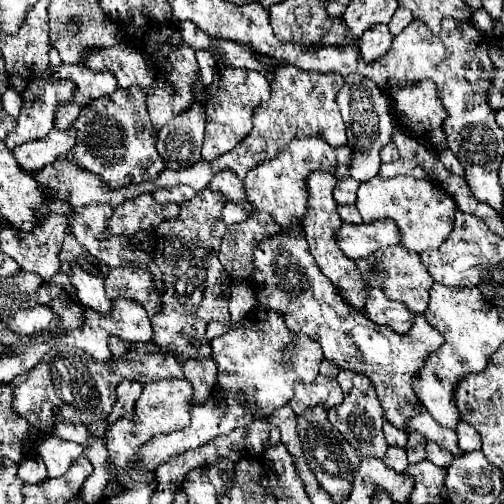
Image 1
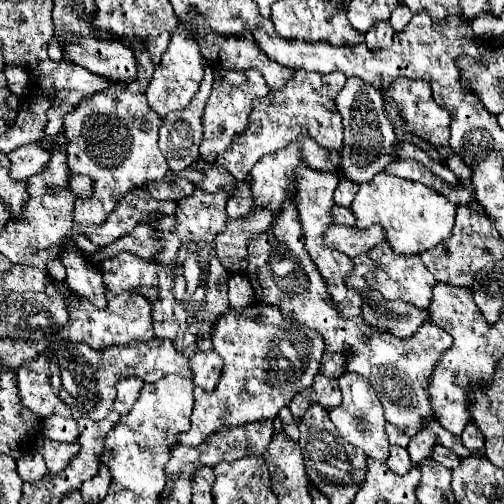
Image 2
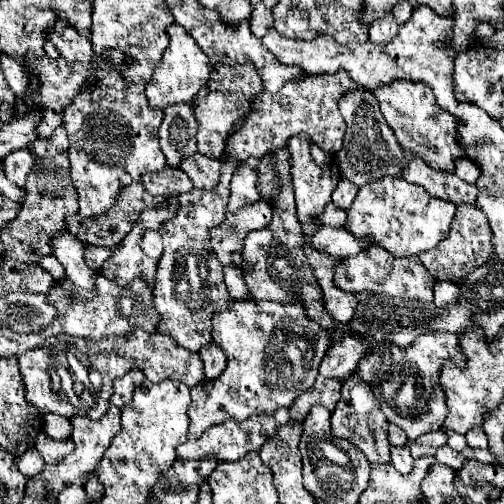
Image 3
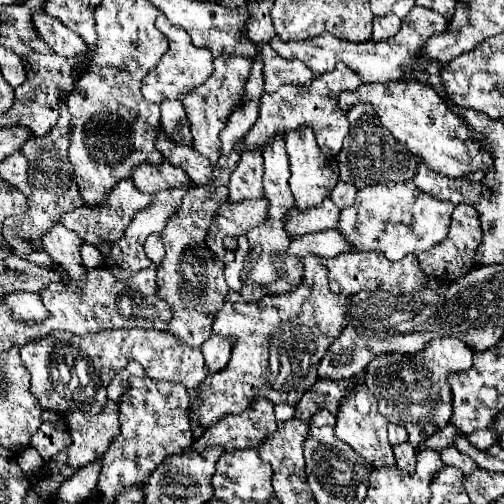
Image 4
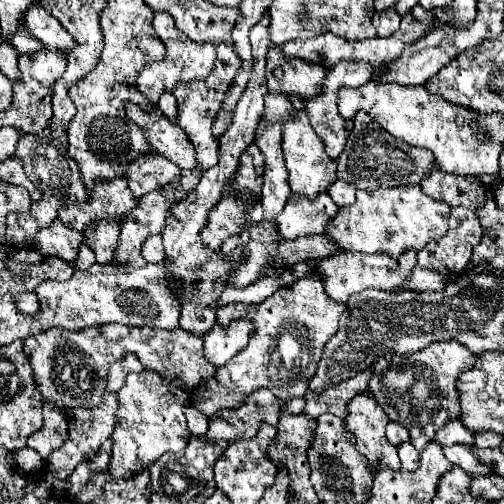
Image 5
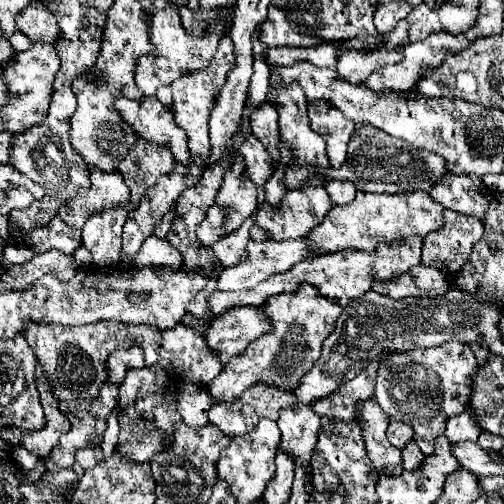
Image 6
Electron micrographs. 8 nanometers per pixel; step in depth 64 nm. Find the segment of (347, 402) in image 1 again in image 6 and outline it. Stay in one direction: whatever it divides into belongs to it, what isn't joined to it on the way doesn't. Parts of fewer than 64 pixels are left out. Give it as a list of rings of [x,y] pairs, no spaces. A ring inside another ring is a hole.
[[[368,398],[368,400],[360,400],[354,412],[356,412],[354,420],[360,424],[366,452],[374,468],[380,474],[392,474],[392,476],[402,474],[404,468],[402,468],[400,450],[394,448],[386,438],[386,428],[390,418],[384,414],[384,410],[372,398]]]

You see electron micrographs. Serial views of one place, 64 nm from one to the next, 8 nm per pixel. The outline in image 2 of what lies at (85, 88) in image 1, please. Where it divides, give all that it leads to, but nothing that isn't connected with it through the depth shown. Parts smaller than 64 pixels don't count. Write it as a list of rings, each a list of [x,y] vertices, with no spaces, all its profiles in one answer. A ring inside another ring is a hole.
[[[50,58],[38,64],[36,82],[42,84],[48,92],[56,94],[52,110],[62,112],[72,112],[76,104],[80,104],[88,96],[94,96],[96,92],[104,92],[104,88],[108,88],[110,84],[106,76],[96,76],[94,72],[72,64],[70,60],[52,62]]]

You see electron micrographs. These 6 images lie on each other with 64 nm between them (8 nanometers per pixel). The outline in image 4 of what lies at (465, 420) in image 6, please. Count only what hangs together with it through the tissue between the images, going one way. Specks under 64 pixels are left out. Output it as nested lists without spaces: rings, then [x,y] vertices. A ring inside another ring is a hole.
[[[446,424],[446,428],[442,428],[440,432],[434,432],[420,448],[416,448],[416,452],[422,452],[422,450],[436,450],[436,452],[438,452],[438,450],[450,446],[458,434],[460,434],[460,432],[458,432],[456,426]]]

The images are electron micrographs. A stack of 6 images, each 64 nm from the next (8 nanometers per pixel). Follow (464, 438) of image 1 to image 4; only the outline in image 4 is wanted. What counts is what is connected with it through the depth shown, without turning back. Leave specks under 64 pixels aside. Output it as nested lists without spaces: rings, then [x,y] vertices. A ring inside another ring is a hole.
[[[486,428],[486,430],[476,430],[476,432],[472,432],[472,434],[468,436],[468,440],[470,440],[472,446],[484,450],[484,448],[490,448],[498,438],[496,438],[496,434],[494,434],[490,428]]]

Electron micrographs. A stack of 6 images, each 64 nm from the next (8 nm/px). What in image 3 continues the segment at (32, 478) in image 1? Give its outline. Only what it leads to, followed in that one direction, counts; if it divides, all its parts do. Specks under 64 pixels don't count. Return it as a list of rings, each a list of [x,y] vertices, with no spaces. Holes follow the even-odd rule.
[[[30,448],[28,452],[24,452],[24,456],[18,458],[18,468],[26,478],[34,478],[44,470],[44,460],[34,448]]]

